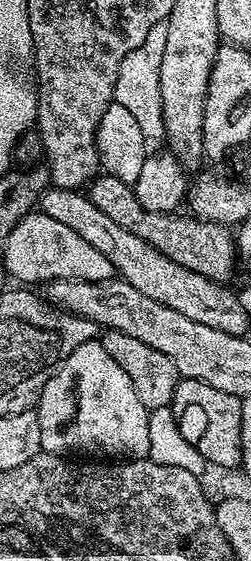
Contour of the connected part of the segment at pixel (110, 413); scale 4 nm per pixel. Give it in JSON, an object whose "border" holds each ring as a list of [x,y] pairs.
{"border":[[[101,341],[80,344],[60,363],[48,384],[44,384],[36,413],[40,420],[40,444],[47,454],[74,456],[77,450],[83,450],[86,456],[133,460],[150,453],[150,411],[140,404],[132,380],[128,380],[124,368],[108,356]]]}

